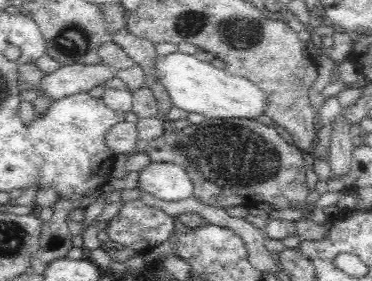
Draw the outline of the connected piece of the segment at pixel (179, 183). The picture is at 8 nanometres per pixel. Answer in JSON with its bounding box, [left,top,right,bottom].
[139,162,194,201]

